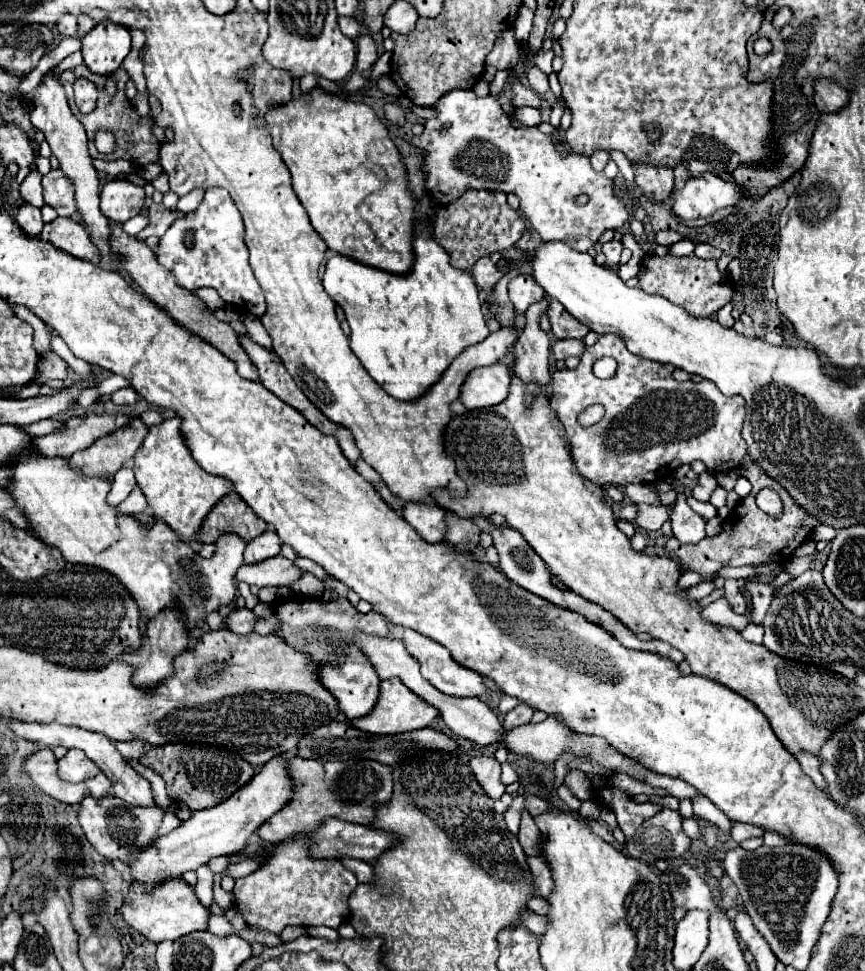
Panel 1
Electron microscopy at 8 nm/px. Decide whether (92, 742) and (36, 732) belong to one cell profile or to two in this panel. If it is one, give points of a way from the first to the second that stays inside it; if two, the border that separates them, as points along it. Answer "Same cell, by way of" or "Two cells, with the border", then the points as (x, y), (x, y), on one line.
Same cell, by way of (64, 734)

